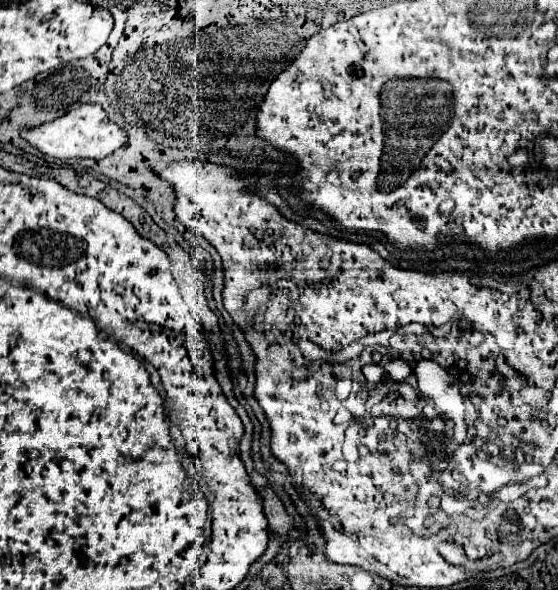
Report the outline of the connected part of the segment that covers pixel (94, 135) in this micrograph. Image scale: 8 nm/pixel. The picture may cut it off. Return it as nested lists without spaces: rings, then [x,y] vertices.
[[[85,103],[77,109],[65,113],[59,119],[47,121],[39,127],[25,127],[19,131],[21,139],[25,139],[31,147],[41,151],[43,155],[55,157],[55,159],[105,159],[119,147],[127,143],[127,133],[113,123],[101,105],[97,103]]]

